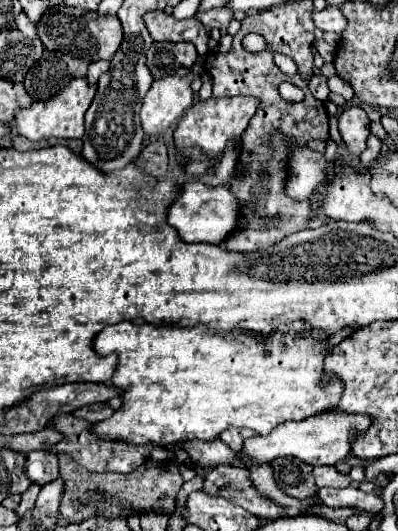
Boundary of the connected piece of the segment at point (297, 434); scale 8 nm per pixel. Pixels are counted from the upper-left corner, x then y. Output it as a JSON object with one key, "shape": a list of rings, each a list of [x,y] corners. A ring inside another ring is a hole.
{"shape":[[[319,413],[303,421],[285,421],[275,427],[267,437],[255,435],[243,443],[243,459],[255,463],[271,463],[277,457],[295,457],[311,465],[335,465],[345,459],[349,453],[349,433],[365,431],[369,427],[367,415],[349,415],[349,413]]]}

